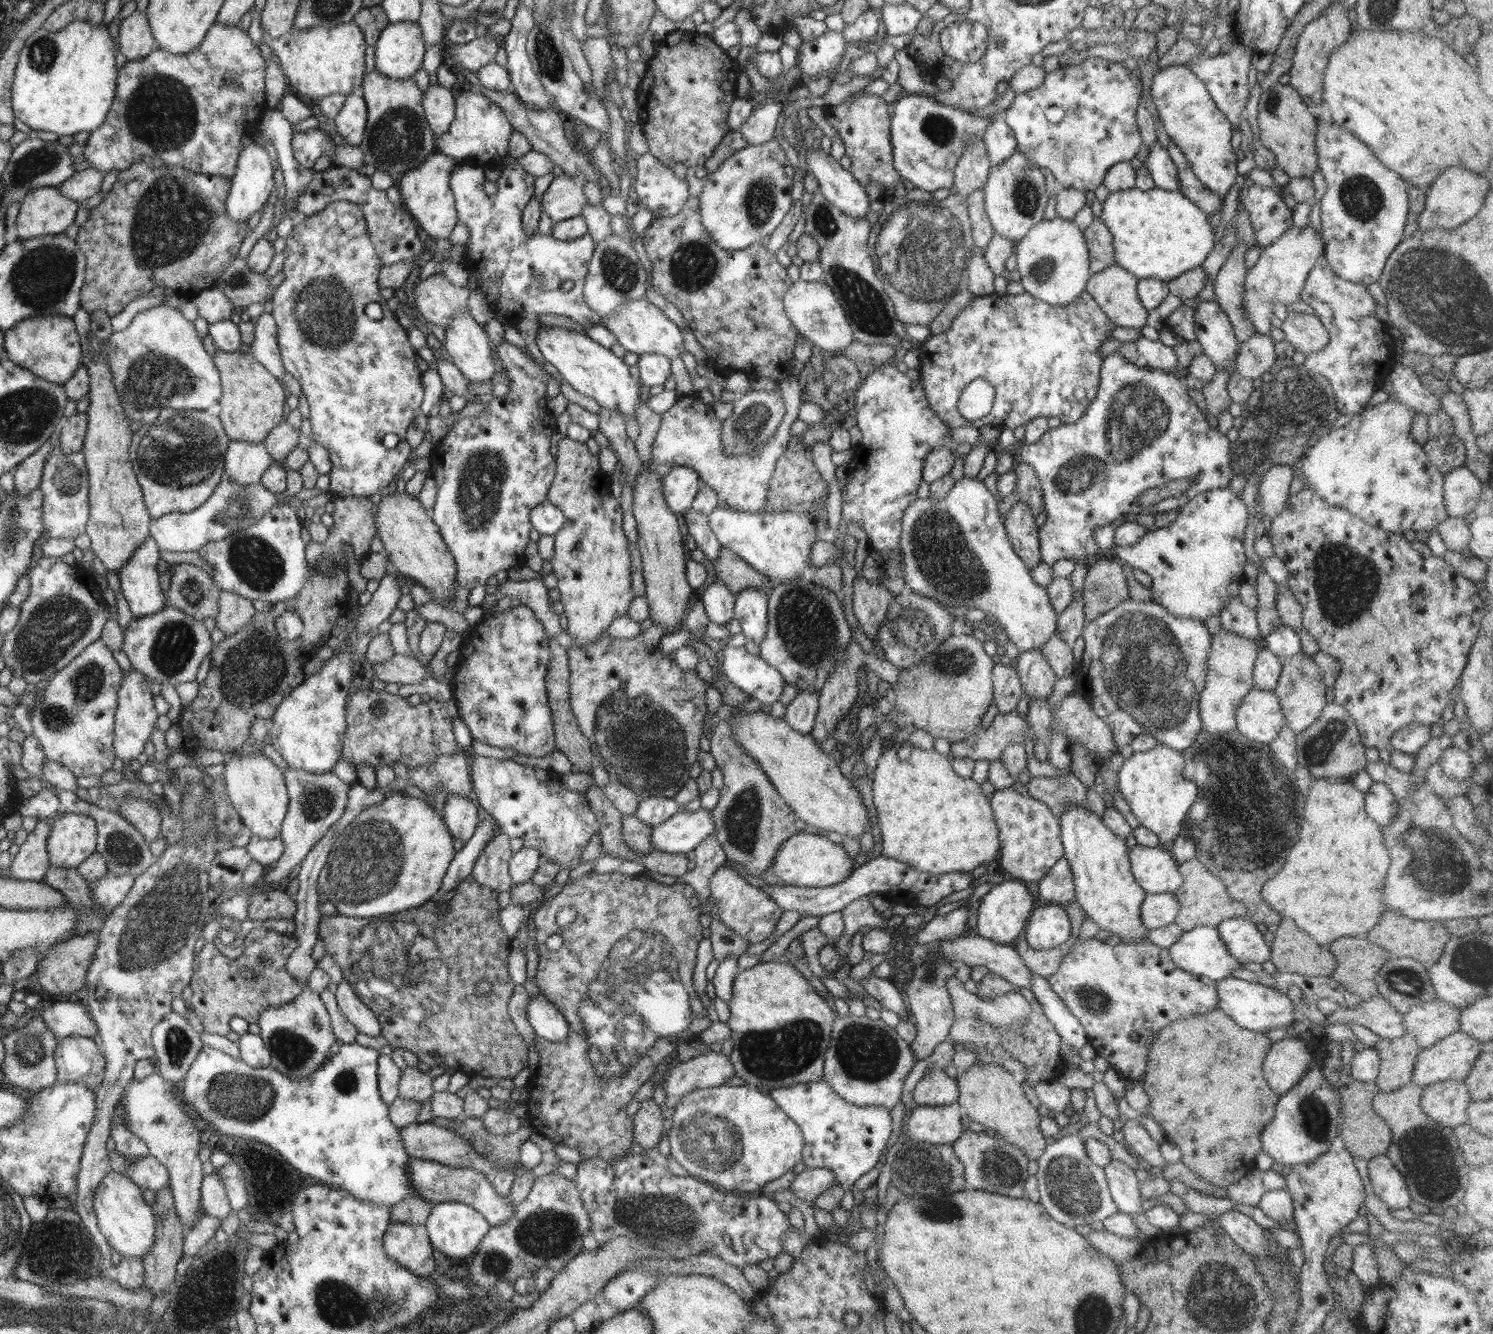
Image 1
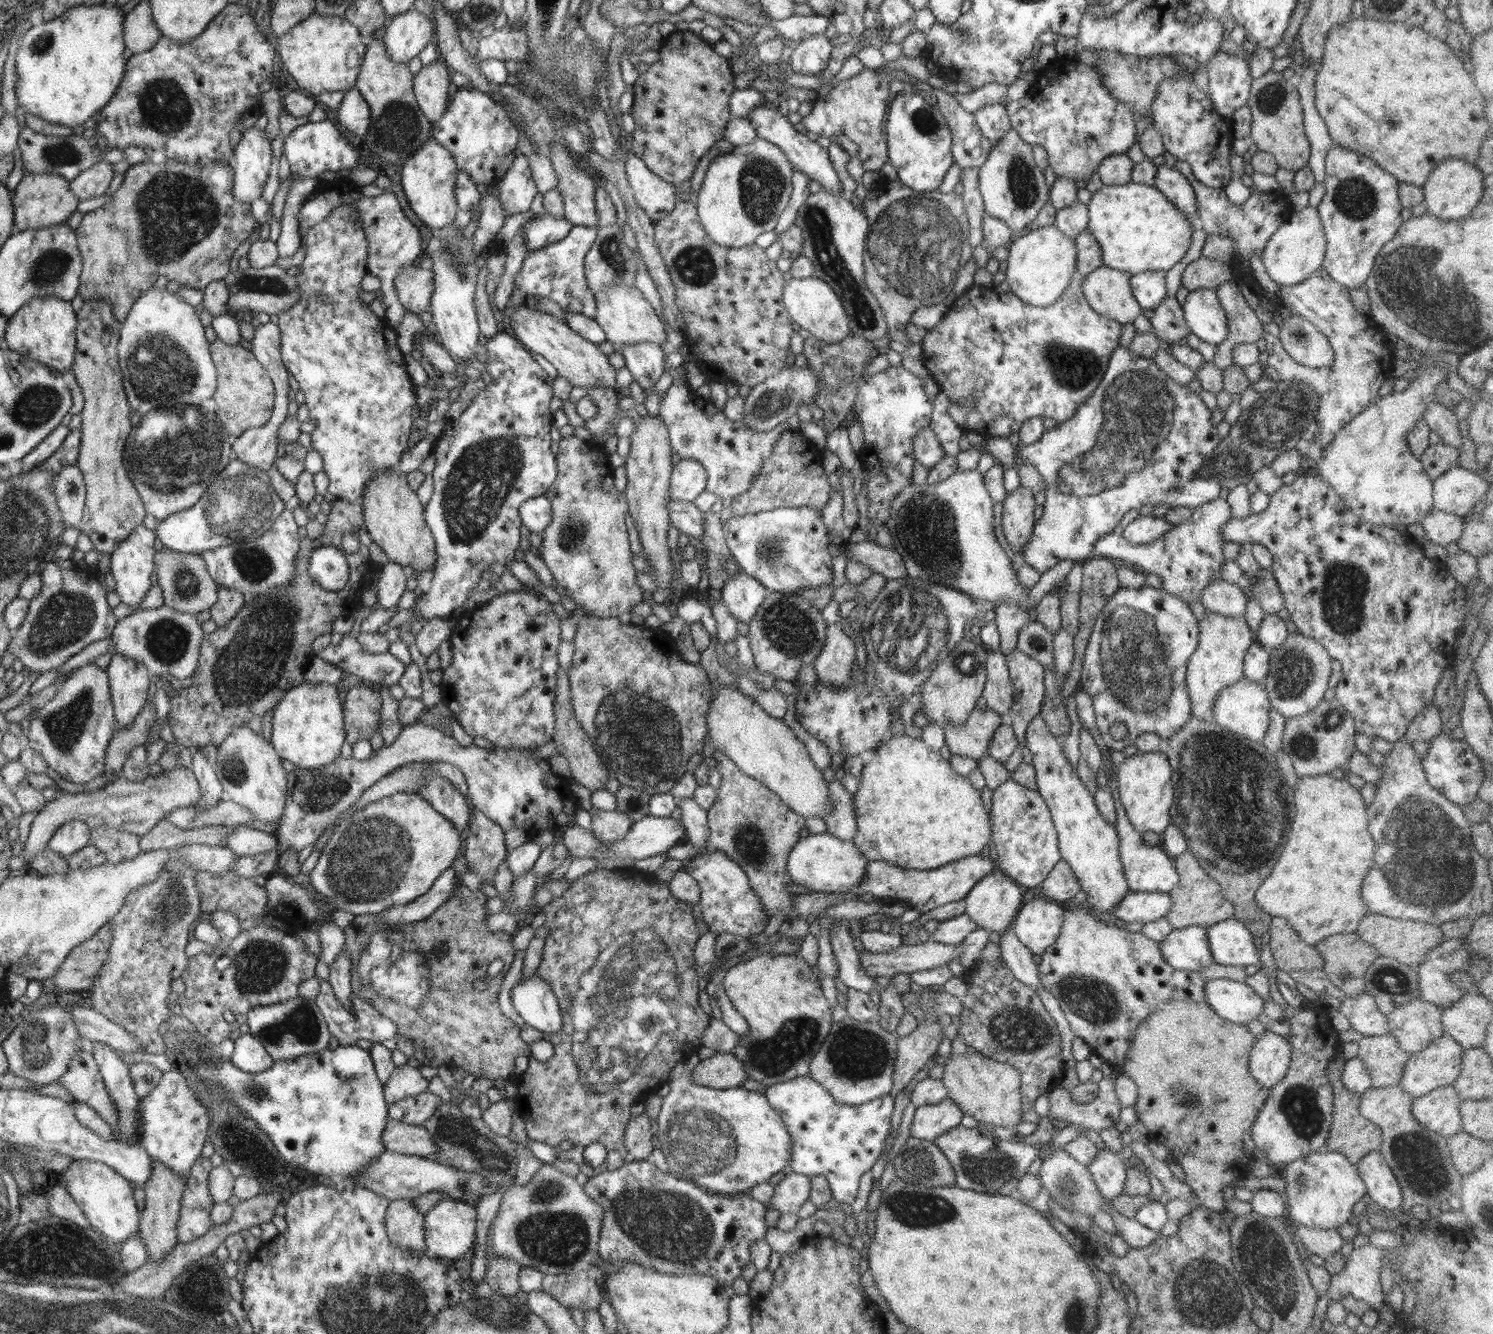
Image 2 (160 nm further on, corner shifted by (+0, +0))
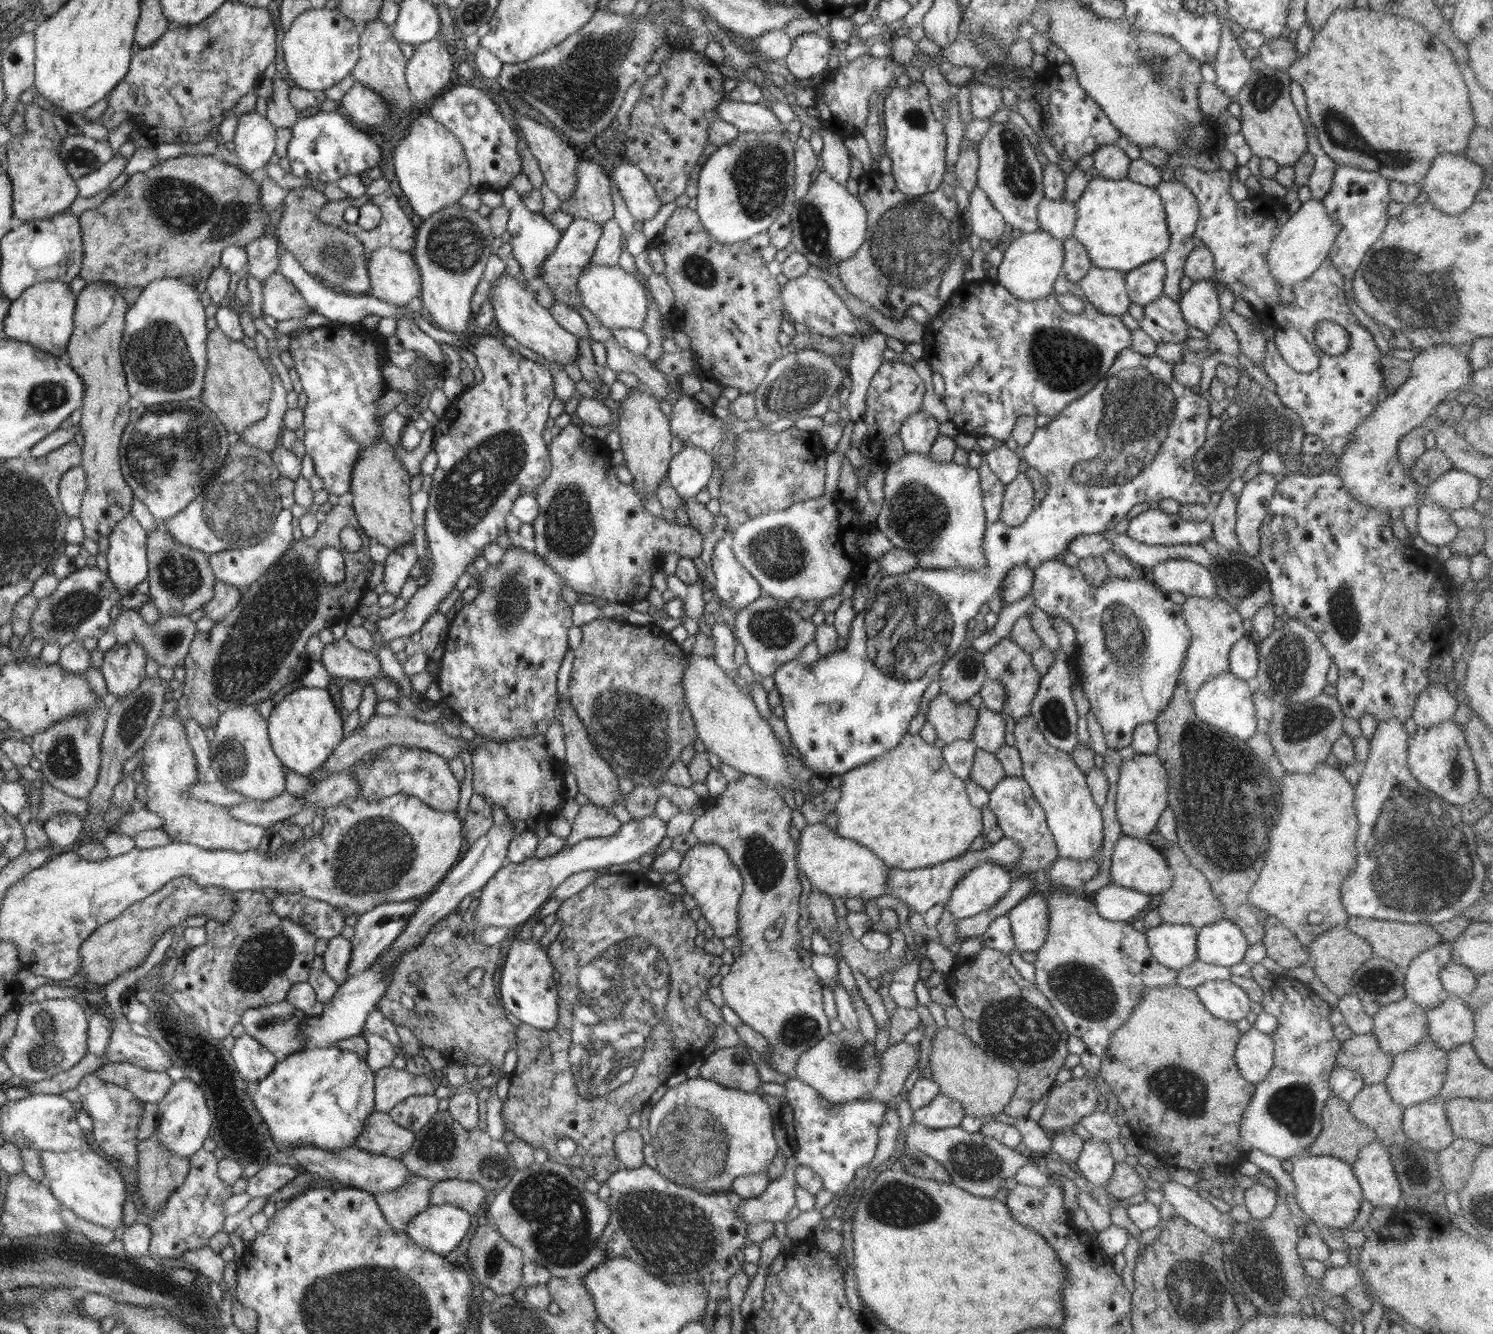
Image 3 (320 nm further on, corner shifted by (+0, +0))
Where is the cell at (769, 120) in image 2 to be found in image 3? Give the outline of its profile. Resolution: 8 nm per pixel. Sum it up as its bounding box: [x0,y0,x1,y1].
[716,95,788,137]

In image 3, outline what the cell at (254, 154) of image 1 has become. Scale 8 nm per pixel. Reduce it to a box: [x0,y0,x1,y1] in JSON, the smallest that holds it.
[232,110,275,178]

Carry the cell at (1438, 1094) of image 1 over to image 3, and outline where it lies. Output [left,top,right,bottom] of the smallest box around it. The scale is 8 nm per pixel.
[1403,1095,1454,1152]

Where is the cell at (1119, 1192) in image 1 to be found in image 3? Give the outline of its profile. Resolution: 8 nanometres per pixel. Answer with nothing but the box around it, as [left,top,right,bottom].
[1076,1139,1116,1186]

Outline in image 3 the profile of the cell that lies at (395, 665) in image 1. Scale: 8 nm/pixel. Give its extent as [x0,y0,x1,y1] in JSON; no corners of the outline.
[320,637,386,682]

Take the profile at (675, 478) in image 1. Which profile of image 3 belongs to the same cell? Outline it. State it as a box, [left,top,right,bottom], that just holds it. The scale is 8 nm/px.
[667,447,713,499]

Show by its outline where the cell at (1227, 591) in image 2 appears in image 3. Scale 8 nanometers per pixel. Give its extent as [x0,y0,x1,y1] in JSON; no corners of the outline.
[1146,559,1217,597]

